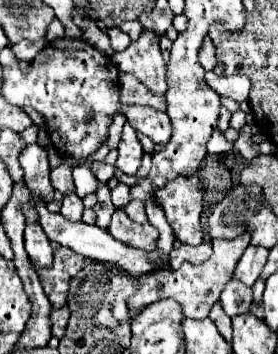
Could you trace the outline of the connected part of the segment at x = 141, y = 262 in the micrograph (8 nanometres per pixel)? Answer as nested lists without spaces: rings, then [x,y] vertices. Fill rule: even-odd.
[[[34,197],[32,199],[34,205],[36,205],[36,211],[38,211],[38,217],[40,217],[40,227],[44,229],[44,233],[48,235],[50,241],[56,241],[58,245],[62,247],[68,247],[72,249],[74,253],[78,255],[84,255],[92,261],[102,261],[102,263],[110,263],[110,265],[116,265],[132,275],[146,275],[150,271],[154,271],[156,267],[148,261],[148,253],[142,251],[142,249],[136,249],[136,247],[130,247],[130,245],[124,245],[120,241],[114,241],[112,235],[108,235],[108,231],[96,227],[96,225],[86,225],[82,221],[68,221],[64,219],[64,215],[60,213],[50,213],[46,209],[46,203],[40,199],[40,197]]]

